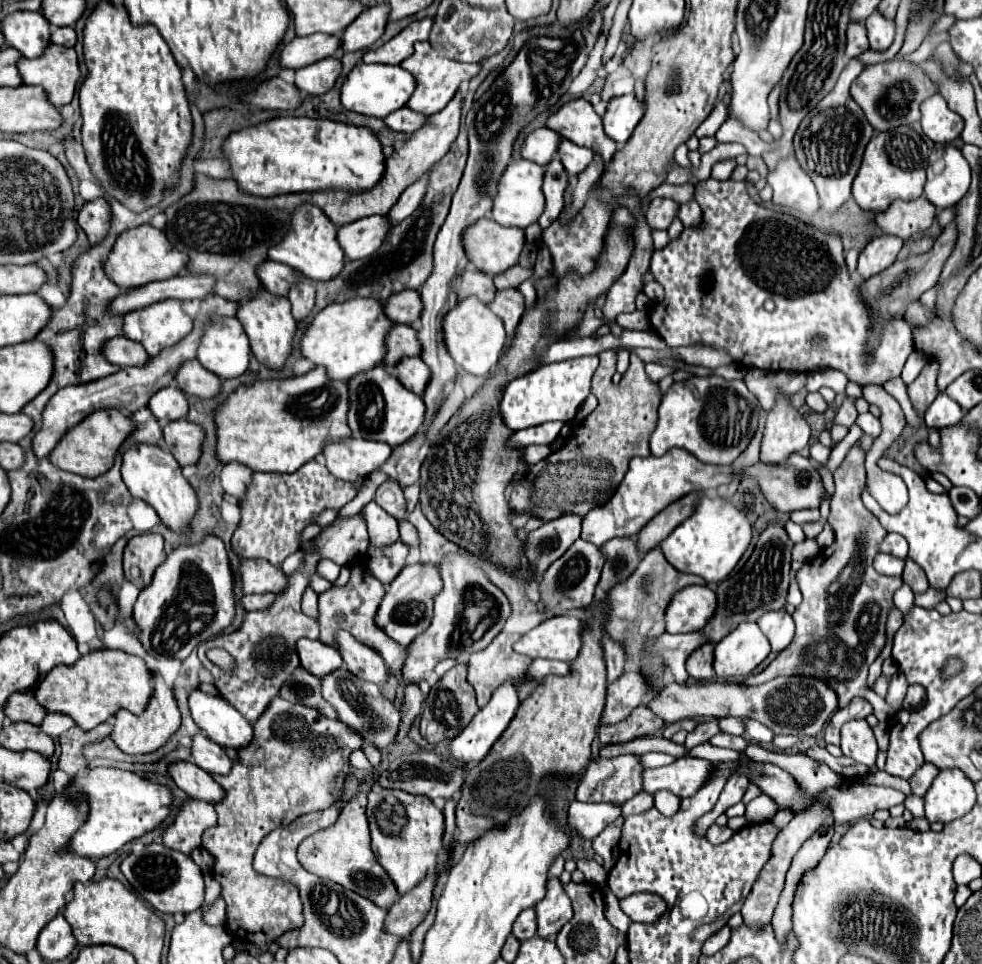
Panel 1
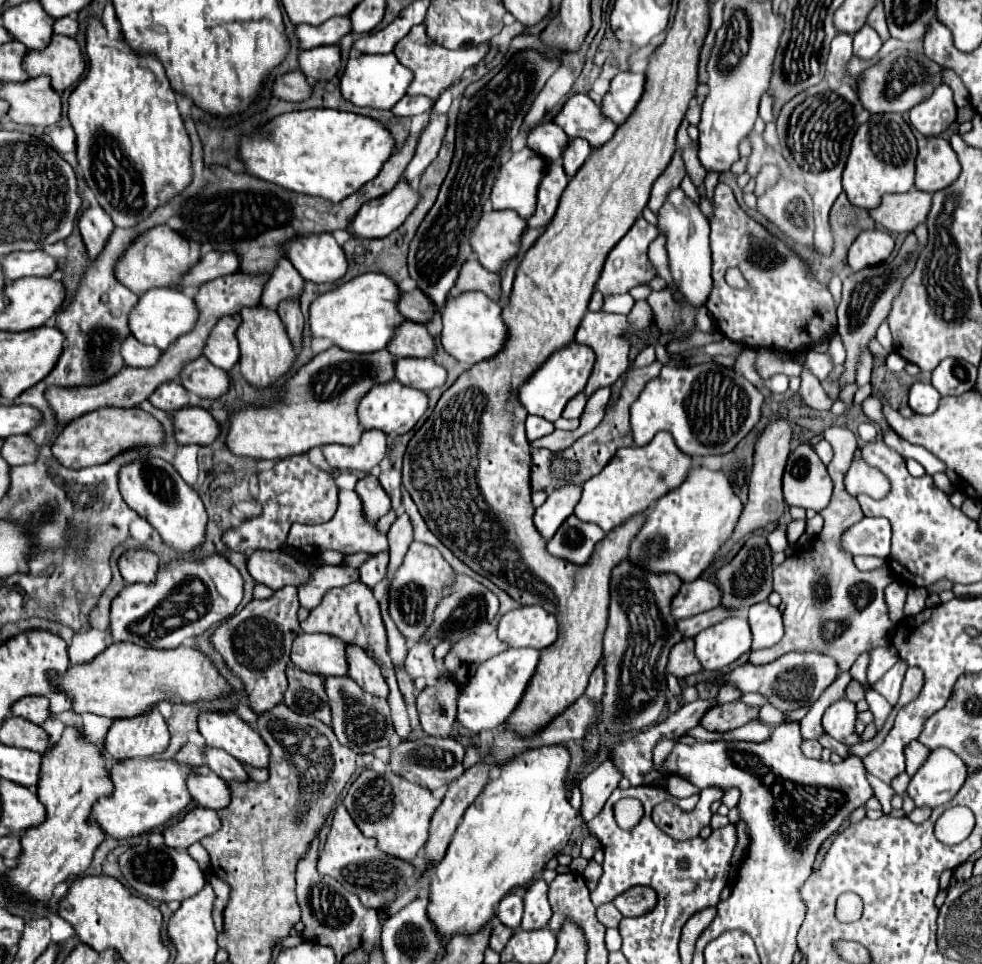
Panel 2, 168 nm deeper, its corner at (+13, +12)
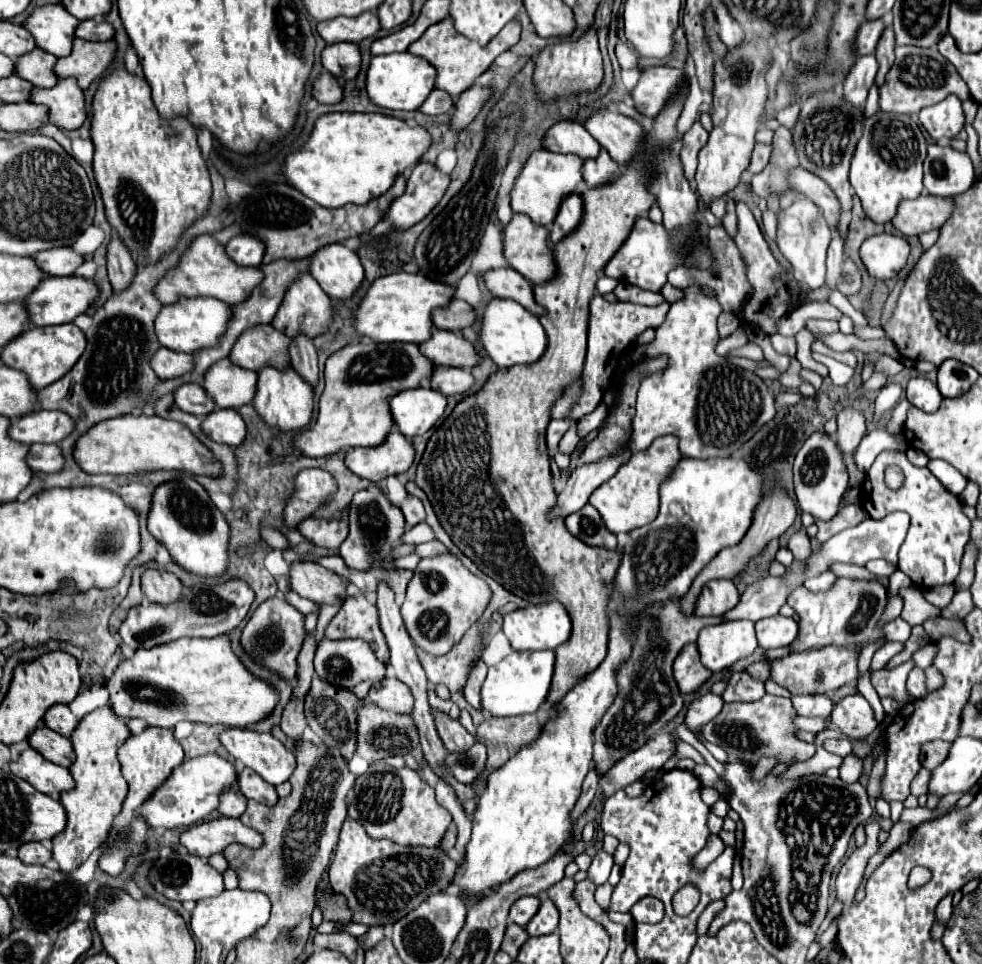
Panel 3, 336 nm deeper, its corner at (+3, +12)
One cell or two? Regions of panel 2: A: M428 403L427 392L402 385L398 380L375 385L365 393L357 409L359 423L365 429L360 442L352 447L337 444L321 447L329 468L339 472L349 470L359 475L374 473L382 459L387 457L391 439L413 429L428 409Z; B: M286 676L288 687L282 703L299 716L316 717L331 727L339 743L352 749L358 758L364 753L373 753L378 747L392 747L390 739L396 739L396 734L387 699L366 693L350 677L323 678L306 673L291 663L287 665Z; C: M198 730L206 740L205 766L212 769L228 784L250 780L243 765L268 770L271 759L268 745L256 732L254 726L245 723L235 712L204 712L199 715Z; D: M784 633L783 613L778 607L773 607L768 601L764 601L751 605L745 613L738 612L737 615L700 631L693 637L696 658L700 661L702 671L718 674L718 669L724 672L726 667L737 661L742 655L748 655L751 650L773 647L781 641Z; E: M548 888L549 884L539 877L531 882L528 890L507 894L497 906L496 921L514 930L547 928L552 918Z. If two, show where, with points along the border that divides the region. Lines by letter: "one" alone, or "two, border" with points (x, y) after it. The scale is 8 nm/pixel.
A: two, border (365, 430), (378, 428), (390, 440)
B: two, border (323, 678), (322, 682), (330, 707), (331, 727)
C: two, border (207, 747), (214, 746), (225, 750), (243, 764)
D: two, border (745, 612), (751, 633), (751, 649)
E: two, border (522, 893), (523, 911), (519, 927)

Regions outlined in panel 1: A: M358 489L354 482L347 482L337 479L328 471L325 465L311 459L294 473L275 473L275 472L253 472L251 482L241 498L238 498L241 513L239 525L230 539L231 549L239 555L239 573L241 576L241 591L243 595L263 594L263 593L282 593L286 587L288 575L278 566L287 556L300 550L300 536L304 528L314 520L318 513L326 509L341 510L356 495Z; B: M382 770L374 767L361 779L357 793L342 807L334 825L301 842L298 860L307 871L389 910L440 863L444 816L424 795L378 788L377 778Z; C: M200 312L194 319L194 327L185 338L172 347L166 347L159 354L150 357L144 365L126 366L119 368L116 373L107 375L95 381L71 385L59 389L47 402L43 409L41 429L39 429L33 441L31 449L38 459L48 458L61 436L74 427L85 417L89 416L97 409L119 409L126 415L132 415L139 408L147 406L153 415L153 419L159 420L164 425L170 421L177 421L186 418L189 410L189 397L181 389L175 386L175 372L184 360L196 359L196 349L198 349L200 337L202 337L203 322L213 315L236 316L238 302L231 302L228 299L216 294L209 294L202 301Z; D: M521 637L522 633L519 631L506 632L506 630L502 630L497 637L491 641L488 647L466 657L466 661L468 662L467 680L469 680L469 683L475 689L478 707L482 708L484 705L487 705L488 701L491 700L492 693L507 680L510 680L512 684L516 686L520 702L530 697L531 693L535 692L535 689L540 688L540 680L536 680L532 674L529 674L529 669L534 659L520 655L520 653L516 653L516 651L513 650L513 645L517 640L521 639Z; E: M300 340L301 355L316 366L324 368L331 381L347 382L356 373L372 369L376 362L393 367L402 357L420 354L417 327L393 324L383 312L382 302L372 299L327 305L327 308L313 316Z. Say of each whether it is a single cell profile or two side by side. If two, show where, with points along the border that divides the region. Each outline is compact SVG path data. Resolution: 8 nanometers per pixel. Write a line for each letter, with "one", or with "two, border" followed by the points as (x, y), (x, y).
A: two, border (240, 558), (262, 558), (277, 565)
B: two, border (376, 787), (367, 796), (365, 810), (369, 848), (400, 895)
C: two, border (173, 383), (159, 388), (148, 399), (147, 405)
D: one
E: two, border (393, 324), (386, 332), (383, 340), (384, 354), (382, 361)

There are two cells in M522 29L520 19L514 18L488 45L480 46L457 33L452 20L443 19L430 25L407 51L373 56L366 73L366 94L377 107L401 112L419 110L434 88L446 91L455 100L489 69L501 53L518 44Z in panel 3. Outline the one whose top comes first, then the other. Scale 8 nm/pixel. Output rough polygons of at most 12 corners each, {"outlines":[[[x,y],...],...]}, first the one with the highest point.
{"outlines":[[[446,18],[408,46],[436,71],[434,87],[455,100],[518,44],[520,19],[488,45]],[[409,51],[375,55],[366,94],[377,107],[417,111],[436,71]]]}

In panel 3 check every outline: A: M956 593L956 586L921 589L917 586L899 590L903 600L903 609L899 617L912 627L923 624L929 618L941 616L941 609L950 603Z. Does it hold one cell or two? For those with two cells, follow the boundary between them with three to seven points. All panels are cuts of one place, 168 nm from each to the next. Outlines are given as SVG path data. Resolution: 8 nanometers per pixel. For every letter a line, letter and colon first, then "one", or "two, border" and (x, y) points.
A: two, border (923, 590), (923, 596), (940, 610)

